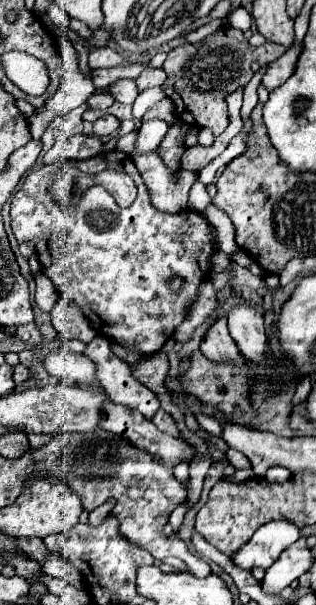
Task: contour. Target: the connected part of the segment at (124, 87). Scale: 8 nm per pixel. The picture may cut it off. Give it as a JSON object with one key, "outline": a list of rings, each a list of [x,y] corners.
{"outline":[[[118,79],[108,89],[114,95],[114,99],[118,103],[122,103],[122,105],[132,105],[134,99],[136,99],[136,95],[138,95],[134,79]]]}

